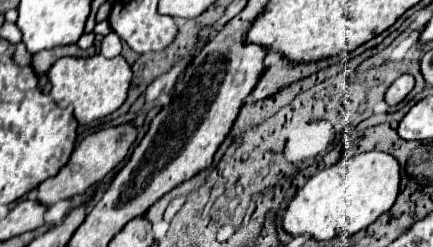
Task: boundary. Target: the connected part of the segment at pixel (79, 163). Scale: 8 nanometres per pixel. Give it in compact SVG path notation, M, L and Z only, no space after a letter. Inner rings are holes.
M127 122L127 124L119 124L119 126L111 126L111 128L103 128L91 136L87 136L71 154L67 166L63 166L59 170L59 174L47 178L39 188L37 188L37 200L51 206L63 198L71 198L75 194L83 194L89 188L93 188L97 182L101 182L117 164L121 164L131 148L131 144L137 138L137 128Z

